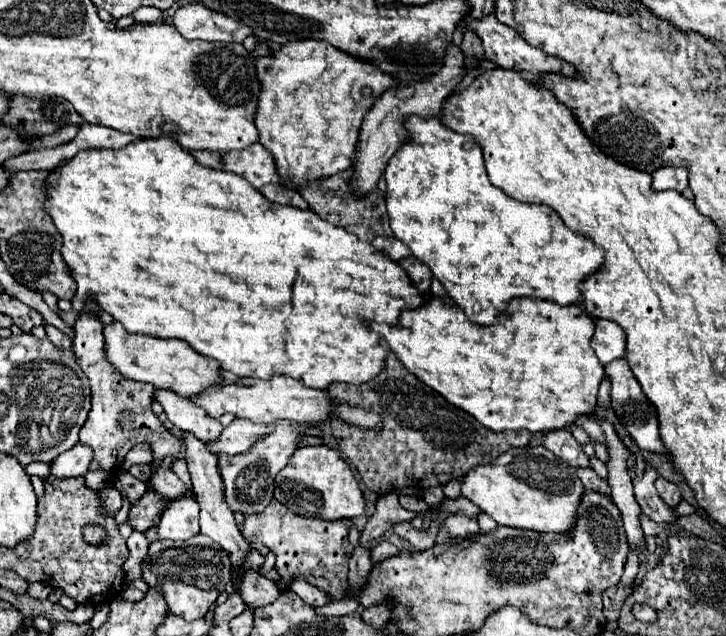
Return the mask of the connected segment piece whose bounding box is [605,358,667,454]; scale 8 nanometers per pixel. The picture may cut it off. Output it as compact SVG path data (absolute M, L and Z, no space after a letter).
M617 358L613 362L609 362L605 366L605 374L611 380L611 404L619 416L619 420L625 424L627 432L631 434L631 438L637 442L637 446L641 450L649 450L649 452L657 452L657 454L667 454L667 450L663 448L661 436L659 436L659 424L657 424L657 416L655 416L655 408L649 404L647 396L643 394L639 382L635 380L629 364L625 358Z

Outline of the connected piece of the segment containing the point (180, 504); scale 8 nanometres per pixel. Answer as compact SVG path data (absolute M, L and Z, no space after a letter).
M191 496L175 498L163 510L157 536L161 540L185 540L199 534L199 504Z

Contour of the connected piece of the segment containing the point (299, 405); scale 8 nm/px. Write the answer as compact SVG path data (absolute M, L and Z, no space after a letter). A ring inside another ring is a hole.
M275 374L269 380L255 380L255 378L241 378L233 384L229 382L221 382L221 384L211 384L205 392L199 392L197 396L187 398L193 404L197 404L199 408L203 408L207 412L209 418L219 418L225 412L231 412L237 418L243 420L251 420L255 424L273 424L279 418L285 420L297 420L297 422L309 422L309 424L319 424L325 418L329 418L333 412L337 412L337 416L345 422L357 424L357 426L373 426L379 428L379 416L375 416L375 412L367 412L367 410L357 410L357 408L349 408L345 404L341 406L331 406L331 400L327 396L327 392L323 390L315 390L315 388L307 388L303 384L299 384L297 380L289 378L289 376L281 376Z

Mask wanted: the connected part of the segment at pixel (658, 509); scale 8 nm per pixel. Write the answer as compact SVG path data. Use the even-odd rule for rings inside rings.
M647 464L643 476L637 476L633 480L633 488L635 488L635 498L643 510L643 514L655 522L669 522L675 518L675 514L671 512L671 508L667 504L663 504L663 500L659 498L657 490L655 490L655 480L657 480L657 468Z

